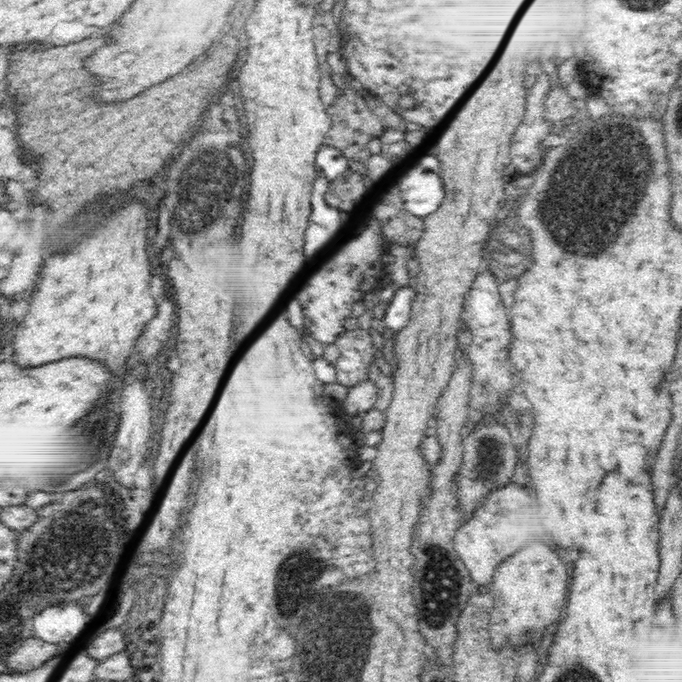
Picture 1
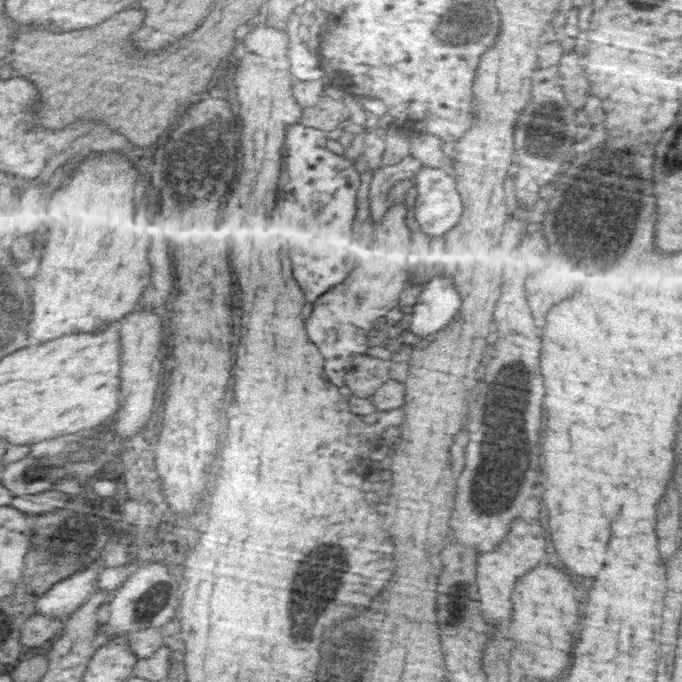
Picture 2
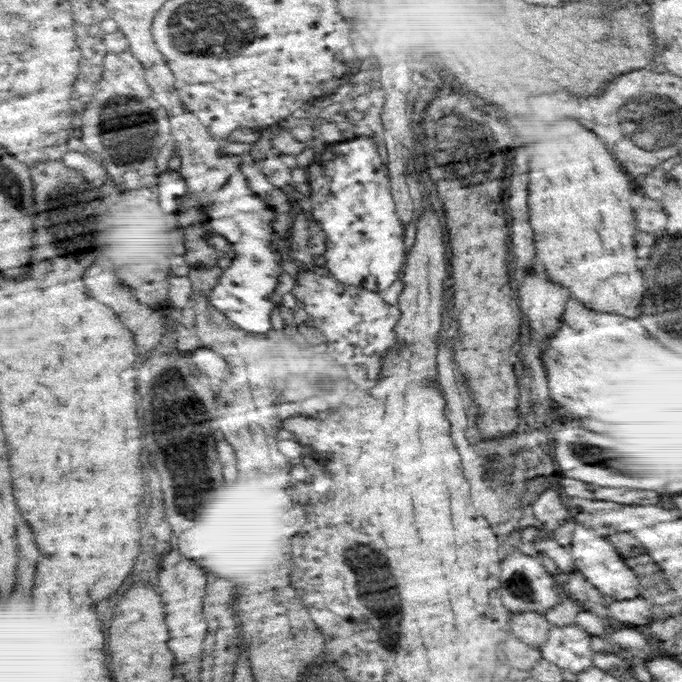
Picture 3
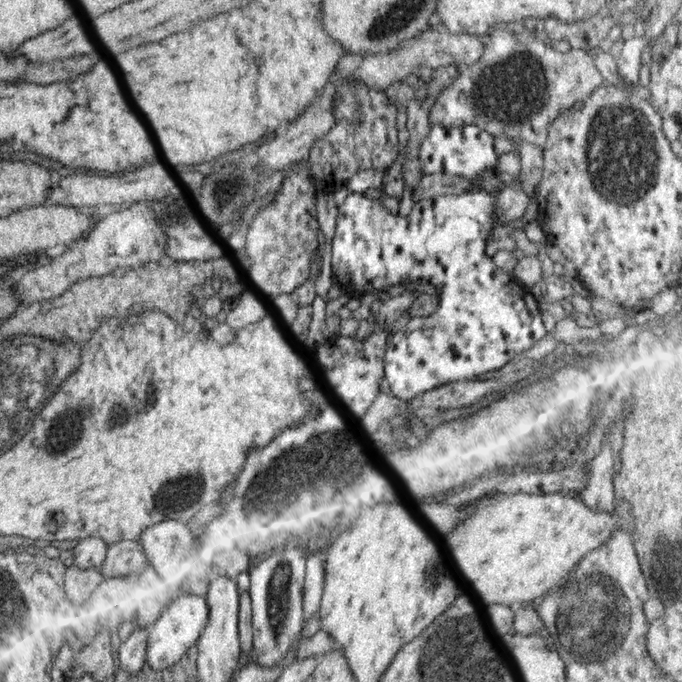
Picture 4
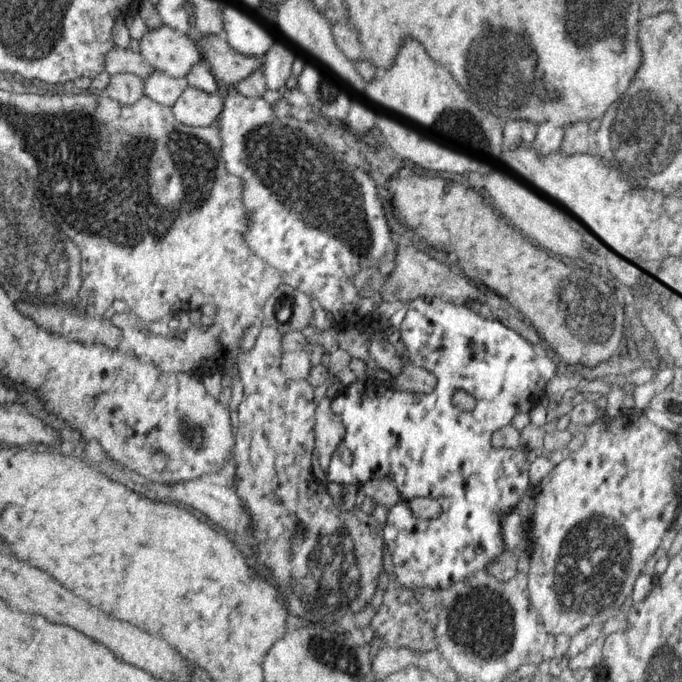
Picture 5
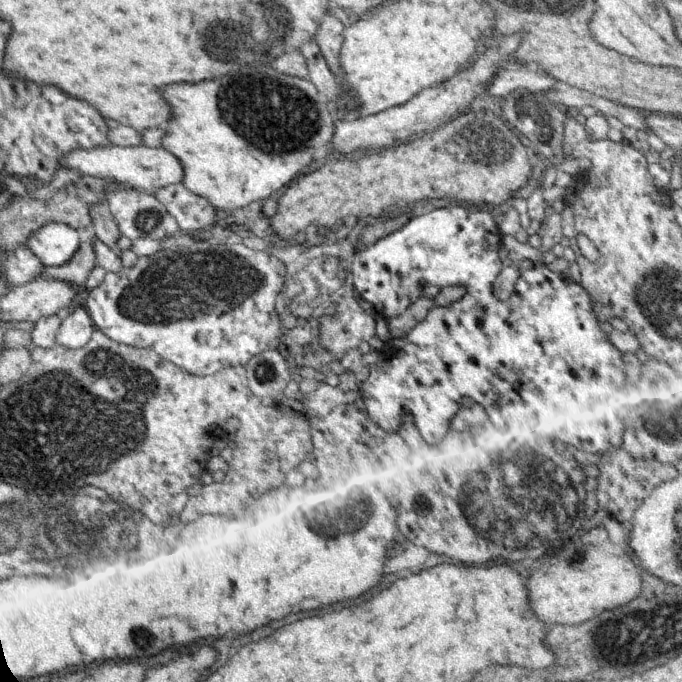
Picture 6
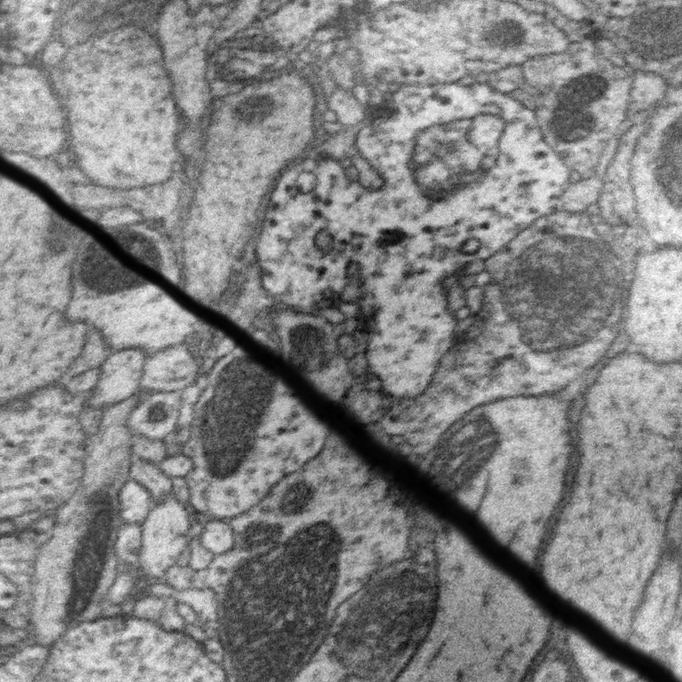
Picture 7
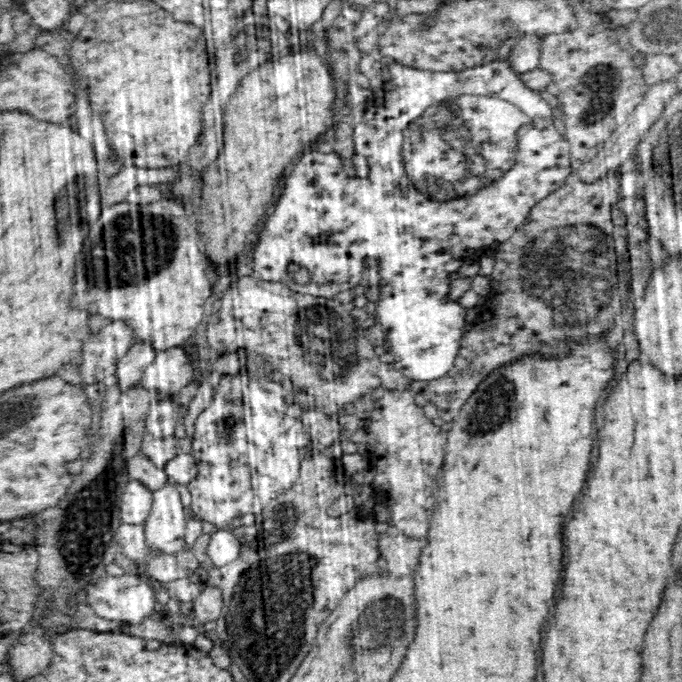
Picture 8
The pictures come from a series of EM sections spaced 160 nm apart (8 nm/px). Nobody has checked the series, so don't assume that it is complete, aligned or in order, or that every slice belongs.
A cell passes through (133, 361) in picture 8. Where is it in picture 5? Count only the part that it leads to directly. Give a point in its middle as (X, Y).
(304, 31)

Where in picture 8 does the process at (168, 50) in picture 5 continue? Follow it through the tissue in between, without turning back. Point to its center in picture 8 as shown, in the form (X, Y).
(165, 528)

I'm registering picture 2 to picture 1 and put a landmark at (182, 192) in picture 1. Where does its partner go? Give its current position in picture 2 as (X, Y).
(162, 184)

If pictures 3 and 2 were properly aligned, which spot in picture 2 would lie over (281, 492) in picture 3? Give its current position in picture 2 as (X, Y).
(408, 493)

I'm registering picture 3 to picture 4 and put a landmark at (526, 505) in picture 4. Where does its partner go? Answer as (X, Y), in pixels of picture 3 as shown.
(527, 165)

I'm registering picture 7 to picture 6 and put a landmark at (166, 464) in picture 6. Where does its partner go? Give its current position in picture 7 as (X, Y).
(375, 520)

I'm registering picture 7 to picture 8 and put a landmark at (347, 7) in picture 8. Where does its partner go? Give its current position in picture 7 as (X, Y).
(343, 13)

